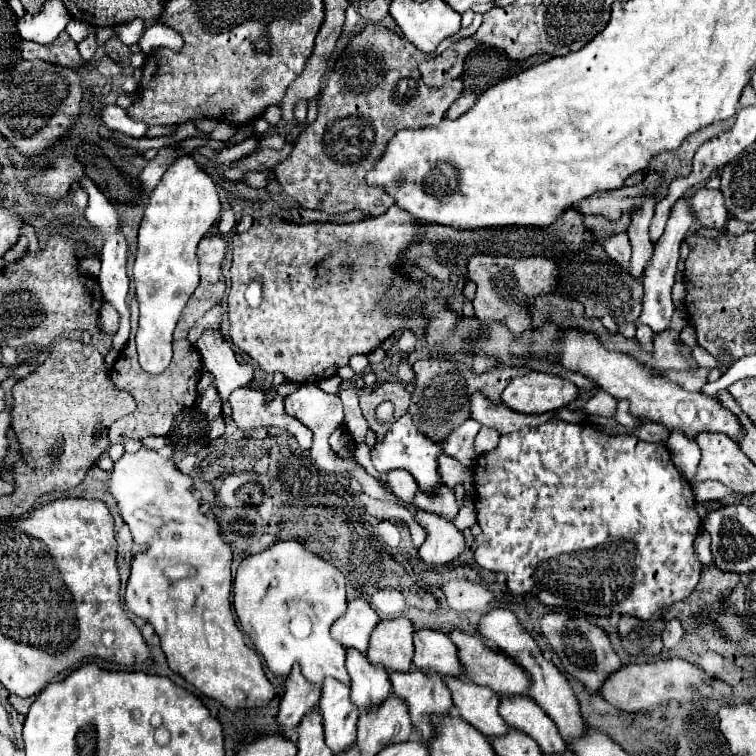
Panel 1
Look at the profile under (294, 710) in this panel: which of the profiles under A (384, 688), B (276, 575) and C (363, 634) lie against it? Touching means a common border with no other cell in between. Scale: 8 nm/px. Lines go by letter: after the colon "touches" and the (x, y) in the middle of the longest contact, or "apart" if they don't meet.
A: apart
B: touches (303, 675)
C: apart

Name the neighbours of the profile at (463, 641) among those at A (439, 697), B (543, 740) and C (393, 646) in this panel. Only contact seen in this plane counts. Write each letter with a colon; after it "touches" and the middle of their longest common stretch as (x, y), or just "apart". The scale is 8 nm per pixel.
A: apart
B: touches (514, 694)
C: apart

